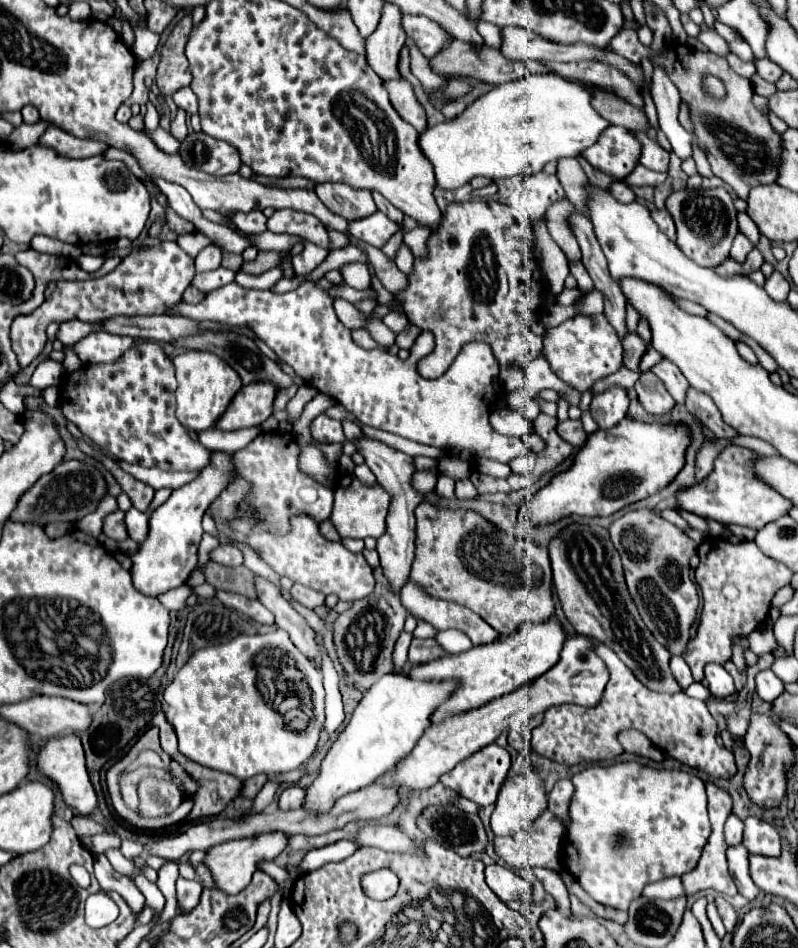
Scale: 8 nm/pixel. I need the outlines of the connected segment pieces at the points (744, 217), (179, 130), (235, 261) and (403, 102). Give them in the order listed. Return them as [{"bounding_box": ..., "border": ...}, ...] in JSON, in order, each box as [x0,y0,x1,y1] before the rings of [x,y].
[{"bounding_box":[738,212,760,244],"border":[[[738,212],[738,224],[740,224],[740,230],[742,230],[750,240],[754,240],[754,244],[758,244],[758,238],[760,238],[758,226],[754,224],[754,220],[752,220],[746,212]]]},{"bounding_box":[170,110,188,142],"border":[[[182,110],[176,112],[176,116],[174,116],[174,120],[172,120],[172,130],[170,130],[170,134],[172,134],[176,140],[180,140],[180,142],[188,136],[188,128],[186,128],[186,112],[182,112]]]},{"bounding_box":[222,248,244,272],"border":[[[222,248],[222,256],[224,256],[224,266],[226,266],[226,268],[230,268],[230,270],[234,270],[234,272],[240,270],[240,266],[242,266],[242,262],[244,262],[240,254],[232,254],[232,252],[228,252],[228,250]]]},{"bounding_box":[384,80,426,132],"border":[[[390,80],[384,82],[390,94],[390,102],[394,104],[396,112],[410,122],[418,132],[426,130],[426,112],[422,104],[418,104],[418,98],[414,96],[414,88],[406,80]]]}]

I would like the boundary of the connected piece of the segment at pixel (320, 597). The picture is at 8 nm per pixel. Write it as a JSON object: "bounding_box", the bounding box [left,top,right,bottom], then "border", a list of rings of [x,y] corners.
{"bounding_box":[292,584,326,608],"border":[[[294,584],[292,586],[292,596],[302,604],[302,606],[306,606],[306,608],[316,608],[316,606],[320,606],[320,604],[324,604],[324,600],[326,600],[326,596],[324,594],[320,594],[320,592],[316,592],[316,590],[312,590],[312,588],[306,588],[306,586],[302,586],[302,584]]]}

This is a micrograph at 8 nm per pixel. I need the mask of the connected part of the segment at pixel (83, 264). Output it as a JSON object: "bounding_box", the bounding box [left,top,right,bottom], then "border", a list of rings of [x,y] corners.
{"bounding_box":[78,256,104,272],"border":[[[80,256],[78,258],[78,264],[80,264],[80,268],[82,270],[86,270],[86,272],[96,272],[100,266],[102,266],[102,262],[104,262],[104,256]]]}

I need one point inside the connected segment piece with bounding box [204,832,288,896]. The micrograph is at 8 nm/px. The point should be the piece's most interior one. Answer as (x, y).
(231, 864)

